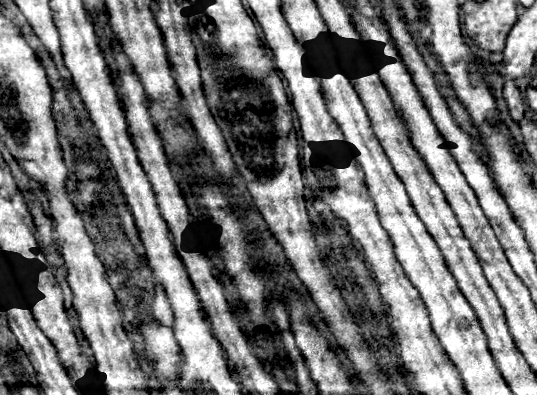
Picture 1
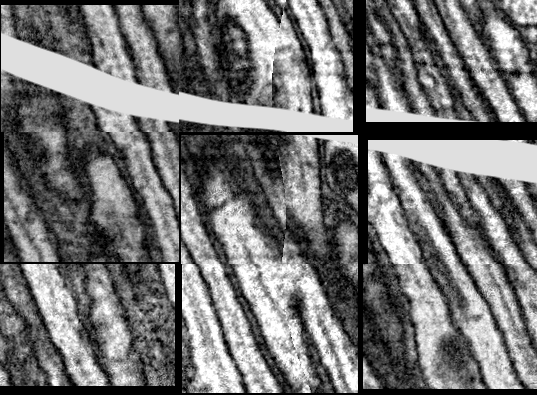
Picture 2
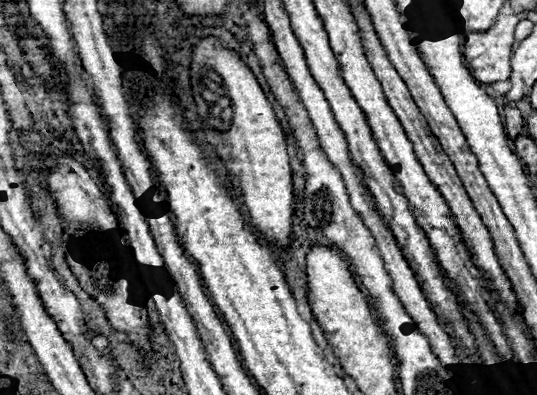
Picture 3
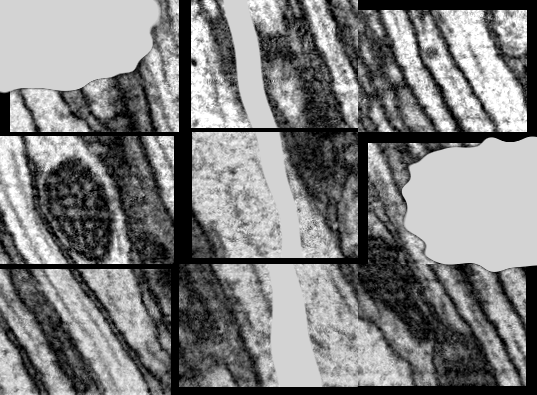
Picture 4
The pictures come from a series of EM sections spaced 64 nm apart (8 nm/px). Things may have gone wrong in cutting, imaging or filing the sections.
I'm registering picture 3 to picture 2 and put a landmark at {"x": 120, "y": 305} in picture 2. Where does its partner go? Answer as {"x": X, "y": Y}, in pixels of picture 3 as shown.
{"x": 119, "y": 349}

